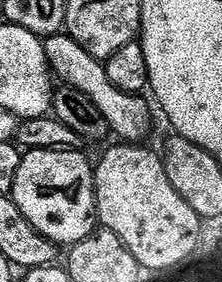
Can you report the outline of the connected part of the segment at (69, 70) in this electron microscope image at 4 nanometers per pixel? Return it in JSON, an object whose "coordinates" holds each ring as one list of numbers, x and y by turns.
{"coordinates":[[66,33,58,35,48,35,43,39,43,48,47,58,47,66,51,68,56,76,59,75,64,84,69,87,81,89,97,109,101,109,101,117,105,117,110,134,123,141,143,141,147,135,147,130,151,127,151,107,146,103,143,95,125,93,109,81,109,73,106,66,100,60,93,58,77,41,73,41]]}

